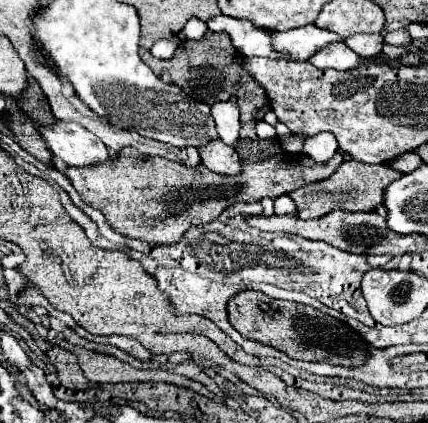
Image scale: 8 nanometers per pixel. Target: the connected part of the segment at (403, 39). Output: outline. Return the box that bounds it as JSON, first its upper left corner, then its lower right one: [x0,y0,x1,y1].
[386,29,412,47]

